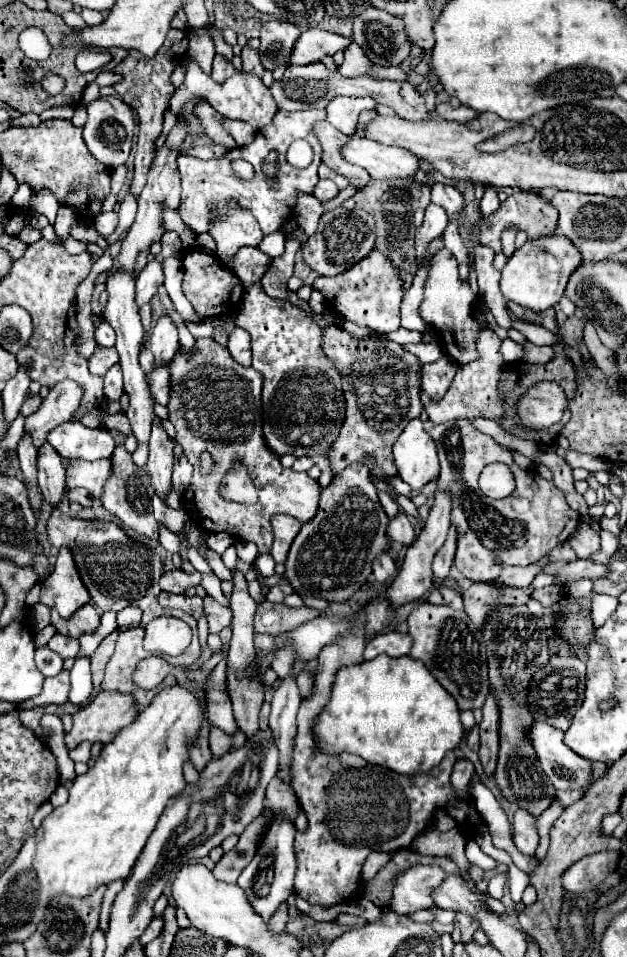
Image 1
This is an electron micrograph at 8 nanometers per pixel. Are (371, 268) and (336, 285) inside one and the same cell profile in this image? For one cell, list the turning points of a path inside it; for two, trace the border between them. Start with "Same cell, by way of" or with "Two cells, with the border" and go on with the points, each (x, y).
Same cell, by way of (345, 282)

